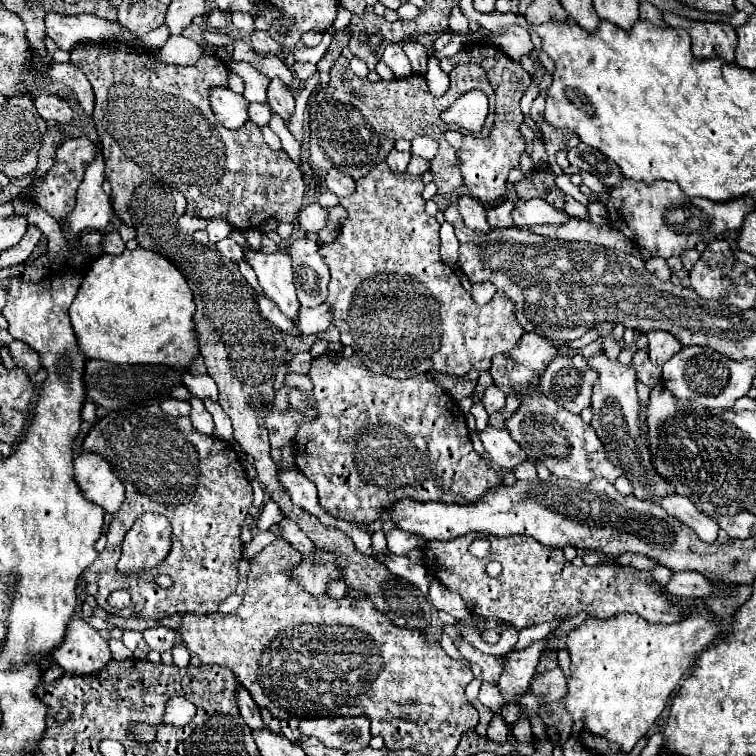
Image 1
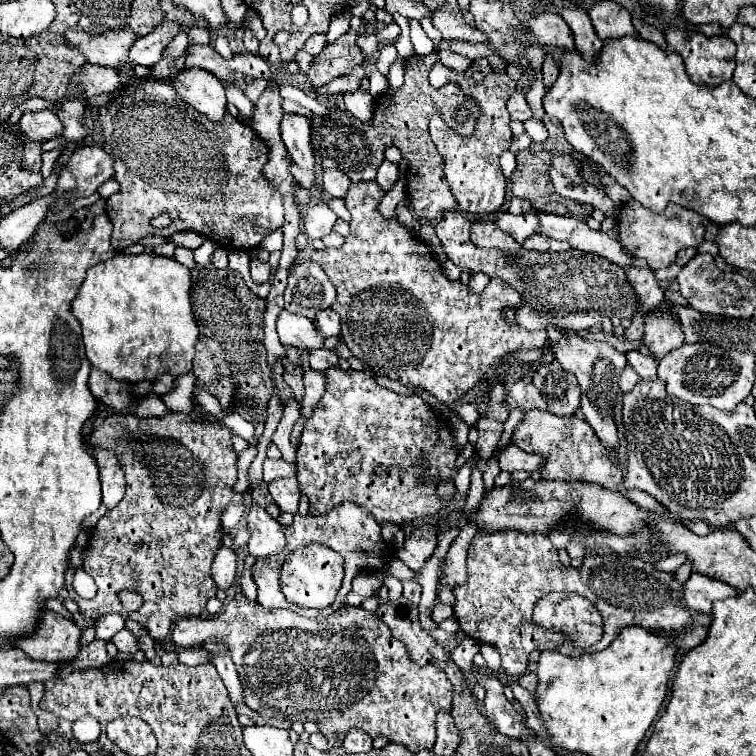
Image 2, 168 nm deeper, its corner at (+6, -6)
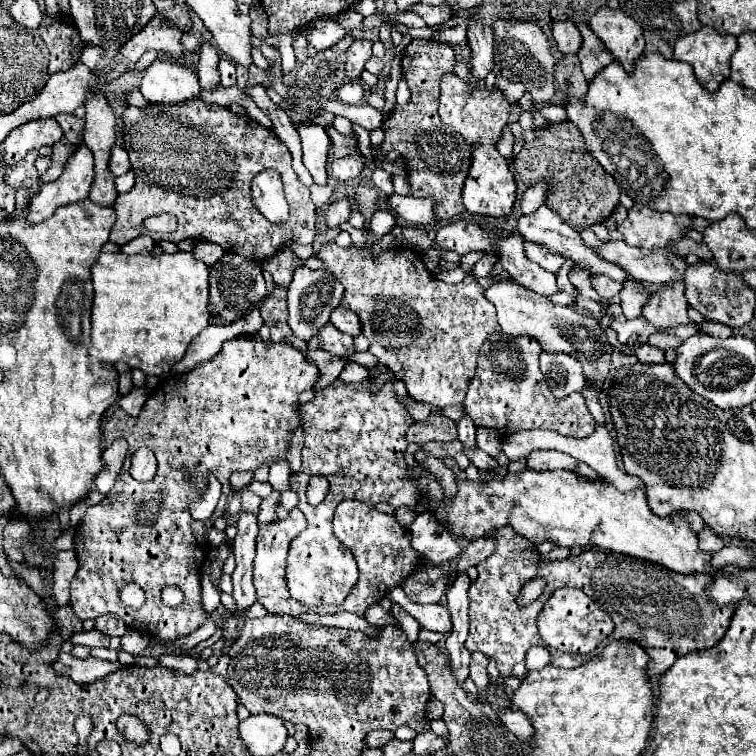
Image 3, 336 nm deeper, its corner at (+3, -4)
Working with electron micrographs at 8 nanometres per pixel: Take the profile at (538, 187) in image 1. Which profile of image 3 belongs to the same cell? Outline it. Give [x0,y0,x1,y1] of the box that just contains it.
[513,122,619,230]

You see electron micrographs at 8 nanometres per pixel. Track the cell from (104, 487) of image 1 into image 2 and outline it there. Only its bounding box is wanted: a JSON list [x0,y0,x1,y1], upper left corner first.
[90,448,126,510]

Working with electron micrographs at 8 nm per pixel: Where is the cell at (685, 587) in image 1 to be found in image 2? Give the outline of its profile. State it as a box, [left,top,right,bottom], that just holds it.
[684,574,736,612]

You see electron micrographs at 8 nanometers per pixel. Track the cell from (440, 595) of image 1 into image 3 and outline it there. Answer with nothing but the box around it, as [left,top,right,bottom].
[389,588,451,632]

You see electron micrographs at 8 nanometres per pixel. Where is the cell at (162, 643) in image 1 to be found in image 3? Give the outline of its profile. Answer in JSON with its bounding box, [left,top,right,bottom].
[69,630,121,650]

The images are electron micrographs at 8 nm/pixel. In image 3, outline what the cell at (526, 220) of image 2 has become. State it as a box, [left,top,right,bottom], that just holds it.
[517,206,629,282]

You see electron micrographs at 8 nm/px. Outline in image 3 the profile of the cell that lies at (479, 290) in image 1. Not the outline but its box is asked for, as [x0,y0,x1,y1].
[471,250,497,278]

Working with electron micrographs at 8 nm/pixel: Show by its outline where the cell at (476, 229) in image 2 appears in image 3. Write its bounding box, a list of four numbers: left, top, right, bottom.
[499,236,559,294]

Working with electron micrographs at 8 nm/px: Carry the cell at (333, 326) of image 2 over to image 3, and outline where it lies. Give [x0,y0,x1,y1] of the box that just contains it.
[331,308,361,336]

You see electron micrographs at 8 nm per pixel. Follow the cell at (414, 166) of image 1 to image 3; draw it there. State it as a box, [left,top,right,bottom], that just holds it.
[371,210,395,238]

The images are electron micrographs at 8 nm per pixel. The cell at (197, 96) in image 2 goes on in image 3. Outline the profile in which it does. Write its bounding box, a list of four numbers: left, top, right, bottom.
[143,58,201,104]

